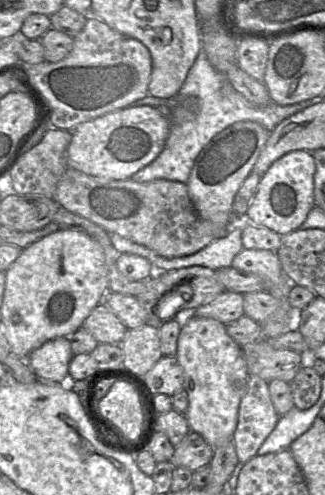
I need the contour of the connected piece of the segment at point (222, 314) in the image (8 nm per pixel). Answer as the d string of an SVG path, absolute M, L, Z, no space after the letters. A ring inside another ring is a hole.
M224 291L214 299L199 306L193 315L212 318L223 324L228 324L245 316L243 299L244 294Z

